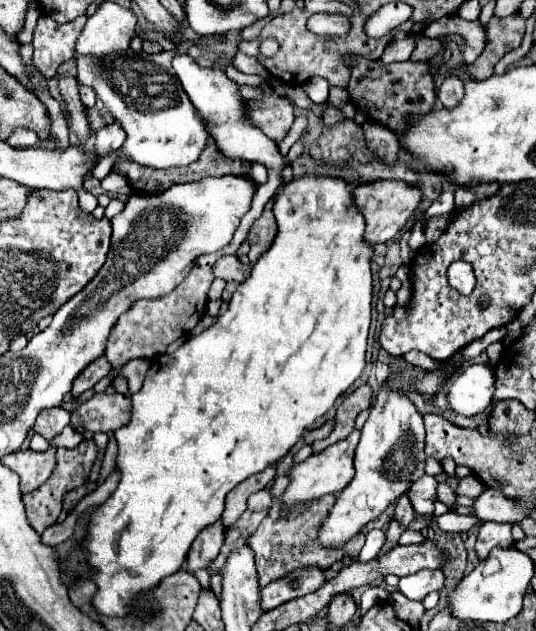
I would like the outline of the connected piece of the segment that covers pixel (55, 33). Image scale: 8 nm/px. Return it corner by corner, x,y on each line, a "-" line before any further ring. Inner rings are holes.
48,15
38,19
34,29
34,65
46,77
52,79
56,75
58,65
70,60
74,56
75,42
80,36
80,31
86,23
86,17
78,17
70,23
54,23

